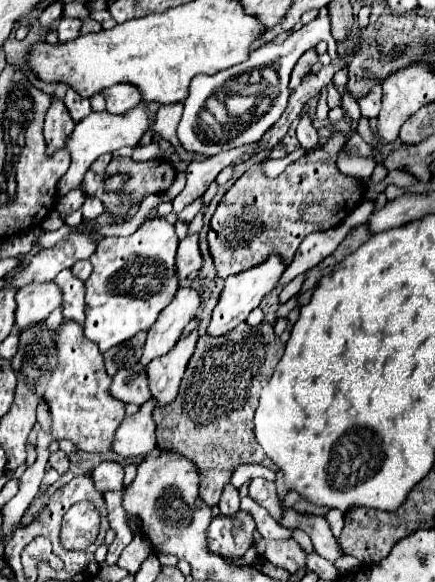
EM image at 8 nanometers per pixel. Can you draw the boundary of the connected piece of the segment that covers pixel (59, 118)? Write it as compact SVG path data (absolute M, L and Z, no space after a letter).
M52 98L52 104L46 112L46 122L44 122L44 138L48 142L48 154L52 154L52 150L64 148L64 138L72 132L74 120L70 118L66 106L62 100Z

